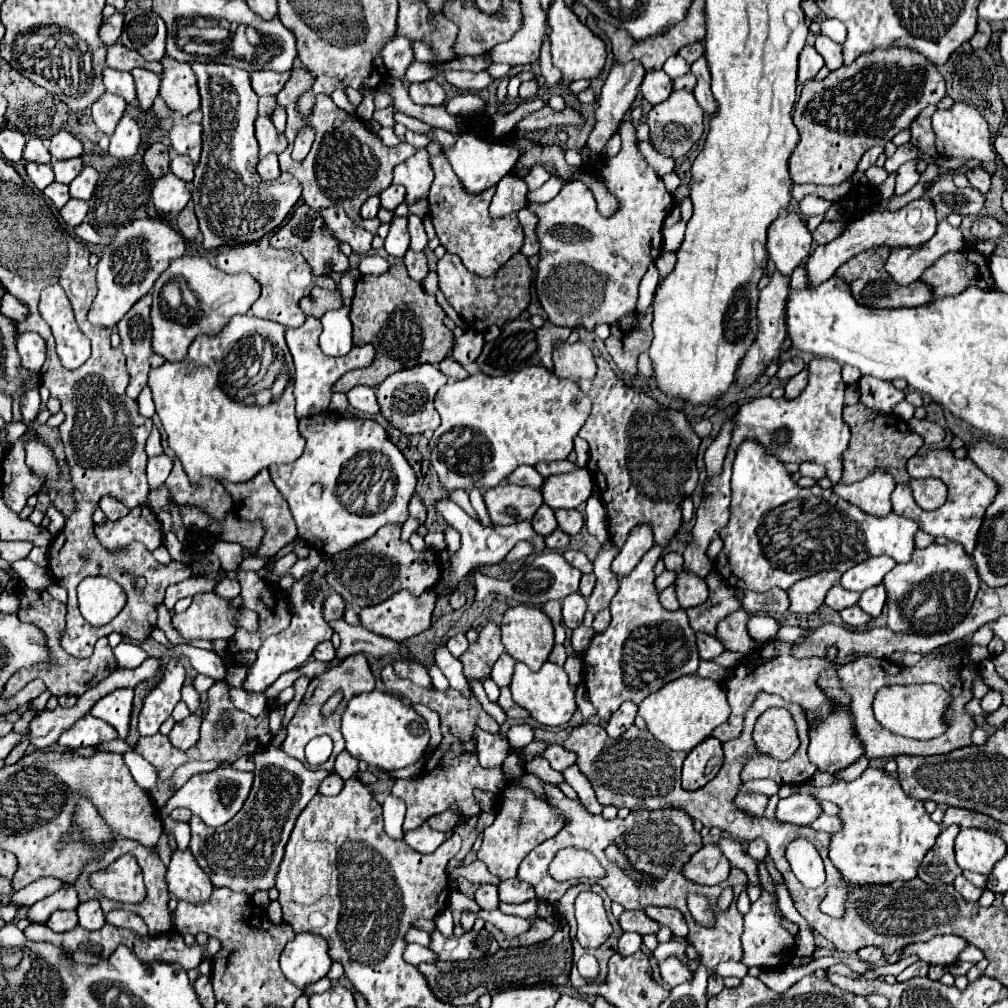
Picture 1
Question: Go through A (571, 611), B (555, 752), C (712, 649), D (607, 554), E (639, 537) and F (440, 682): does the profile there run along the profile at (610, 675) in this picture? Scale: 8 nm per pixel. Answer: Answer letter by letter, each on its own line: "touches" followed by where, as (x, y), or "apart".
A: apart
B: apart
C: touches (696, 646)
D: touches (616, 592)
E: touches (639, 560)
F: apart

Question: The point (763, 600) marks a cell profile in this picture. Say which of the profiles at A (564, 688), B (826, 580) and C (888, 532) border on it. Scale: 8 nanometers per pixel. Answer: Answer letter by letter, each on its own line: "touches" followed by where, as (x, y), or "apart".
A: apart
B: touches (788, 601)
C: touches (765, 591)

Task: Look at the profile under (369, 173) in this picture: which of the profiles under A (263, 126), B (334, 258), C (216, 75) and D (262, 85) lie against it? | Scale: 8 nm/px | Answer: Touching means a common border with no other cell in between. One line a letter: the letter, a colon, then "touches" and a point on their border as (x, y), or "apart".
A: touches (287, 144)
B: touches (311, 207)
C: touches (296, 178)
D: touches (284, 83)

